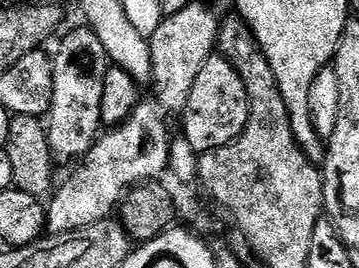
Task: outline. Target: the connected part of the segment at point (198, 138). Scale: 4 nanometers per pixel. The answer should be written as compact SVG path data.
M213 56L200 68L192 90L188 92L186 107L180 113L180 134L188 140L188 144L192 144L194 153L201 156L236 141L244 132L249 115L248 92L234 65L226 58Z

